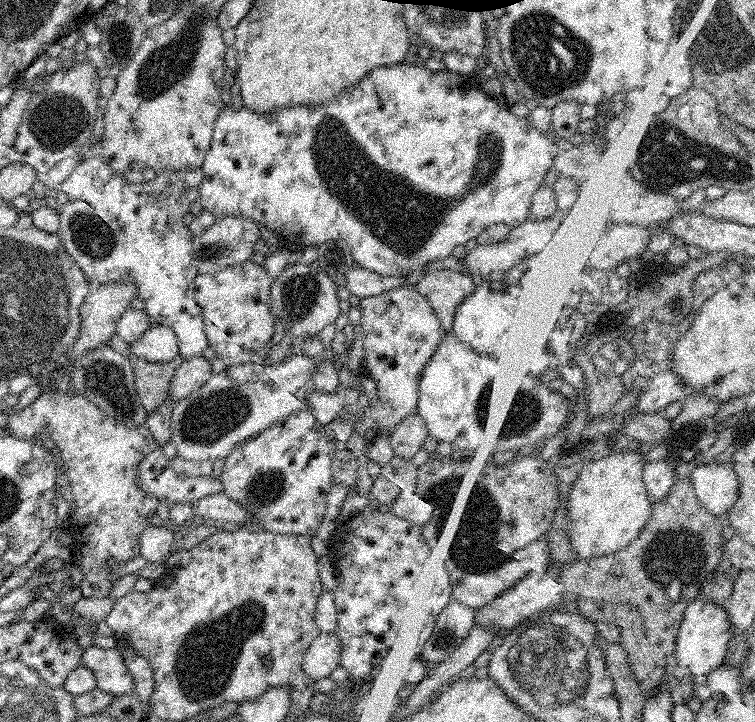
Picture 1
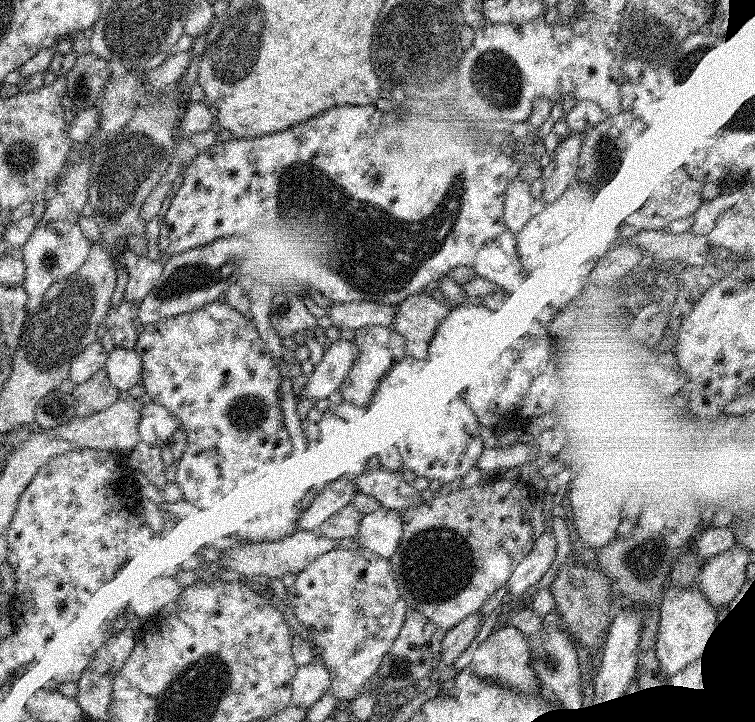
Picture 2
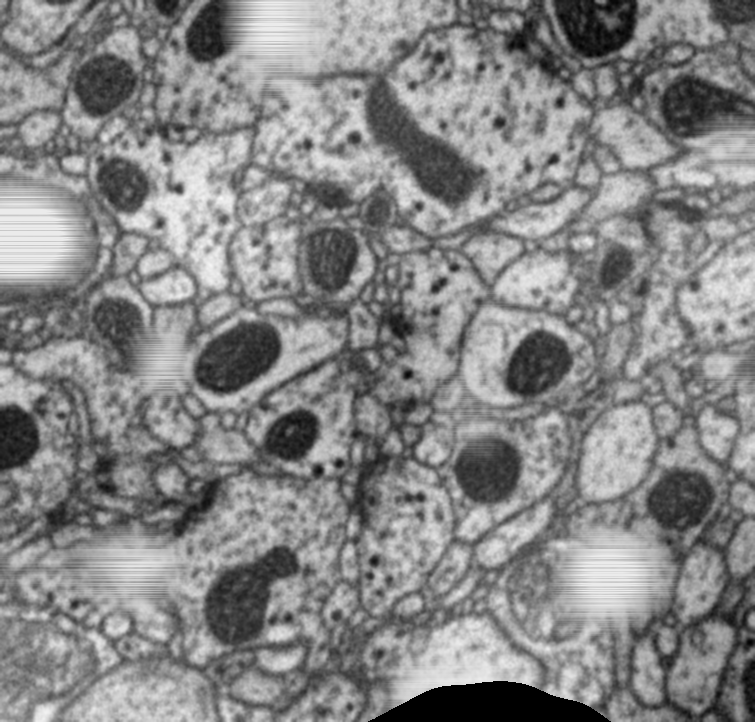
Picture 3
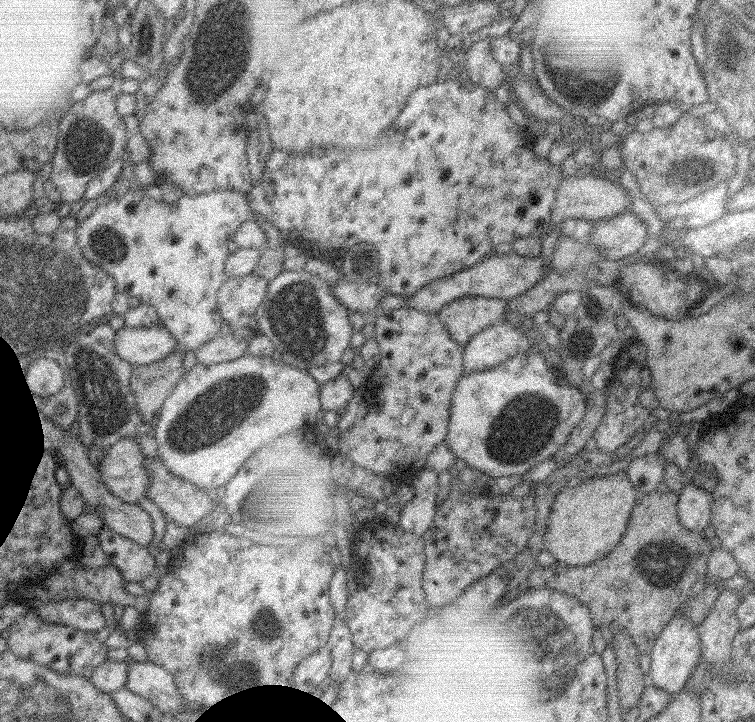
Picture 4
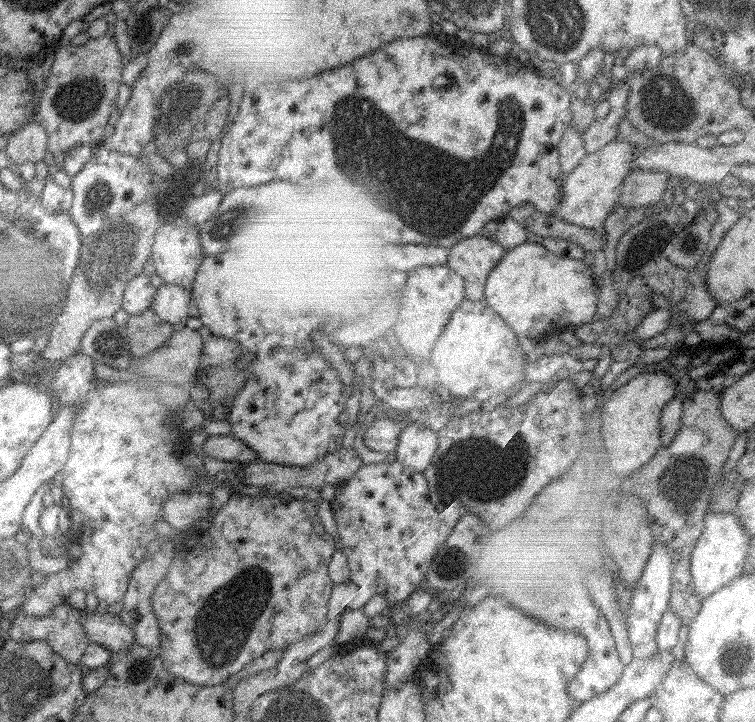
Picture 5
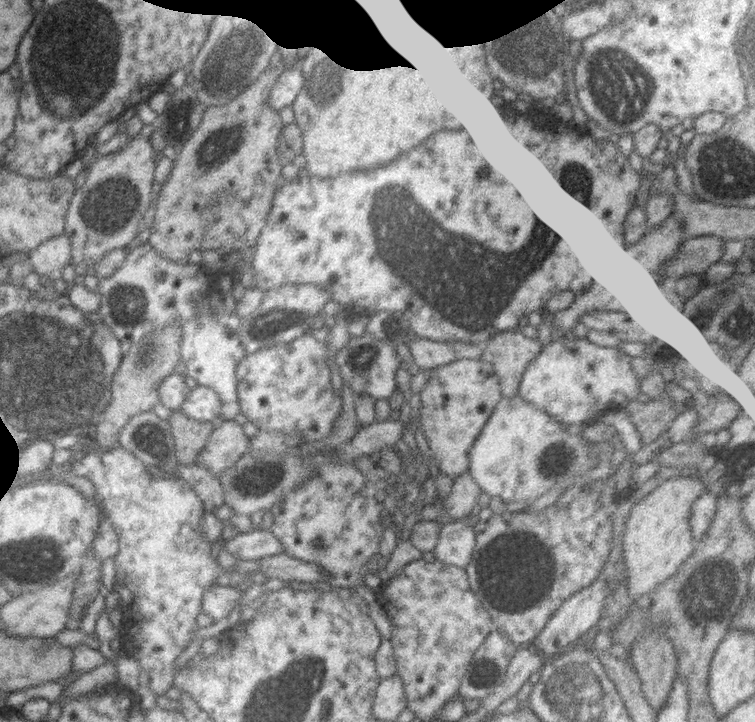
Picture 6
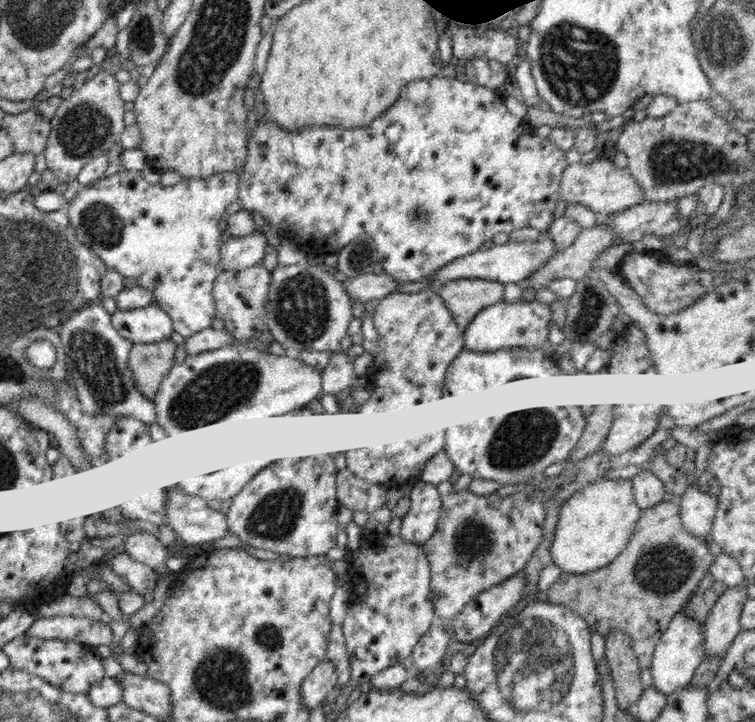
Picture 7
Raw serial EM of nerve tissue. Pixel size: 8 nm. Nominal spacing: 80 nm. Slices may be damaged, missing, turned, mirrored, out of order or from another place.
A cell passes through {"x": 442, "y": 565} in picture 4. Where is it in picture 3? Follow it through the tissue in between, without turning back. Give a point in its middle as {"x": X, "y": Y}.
{"x": 497, "y": 468}

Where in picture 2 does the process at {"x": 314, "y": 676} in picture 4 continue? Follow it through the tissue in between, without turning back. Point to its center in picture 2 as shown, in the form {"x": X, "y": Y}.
{"x": 312, "y": 680}

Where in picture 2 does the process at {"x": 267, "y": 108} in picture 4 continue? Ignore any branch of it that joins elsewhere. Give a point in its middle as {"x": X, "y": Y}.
{"x": 295, "y": 47}

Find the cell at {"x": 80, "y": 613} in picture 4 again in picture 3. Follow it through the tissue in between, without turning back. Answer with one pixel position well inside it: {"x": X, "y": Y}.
{"x": 251, "y": 569}

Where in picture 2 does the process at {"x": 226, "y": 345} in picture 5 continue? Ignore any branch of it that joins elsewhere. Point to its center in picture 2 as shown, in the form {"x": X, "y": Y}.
{"x": 157, "y": 425}

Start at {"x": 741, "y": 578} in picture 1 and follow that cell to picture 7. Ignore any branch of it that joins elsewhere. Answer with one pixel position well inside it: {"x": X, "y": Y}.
{"x": 719, "y": 629}

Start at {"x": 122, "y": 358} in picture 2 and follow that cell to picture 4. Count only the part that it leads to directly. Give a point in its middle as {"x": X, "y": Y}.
{"x": 141, "y": 346}

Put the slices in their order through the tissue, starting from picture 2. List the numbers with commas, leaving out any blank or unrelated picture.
2, 5, 6, 1, 3, 7, 4

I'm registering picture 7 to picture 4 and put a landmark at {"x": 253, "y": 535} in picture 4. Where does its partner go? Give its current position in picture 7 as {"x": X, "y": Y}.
{"x": 257, "y": 554}

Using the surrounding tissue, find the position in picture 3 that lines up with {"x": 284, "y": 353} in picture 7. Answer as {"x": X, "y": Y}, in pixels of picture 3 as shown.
{"x": 305, "y": 309}

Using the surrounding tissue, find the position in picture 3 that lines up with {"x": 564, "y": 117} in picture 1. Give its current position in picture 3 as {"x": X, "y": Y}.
{"x": 605, "y": 73}

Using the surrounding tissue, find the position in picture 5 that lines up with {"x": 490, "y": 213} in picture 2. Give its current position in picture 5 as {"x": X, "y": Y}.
{"x": 543, "y": 148}

